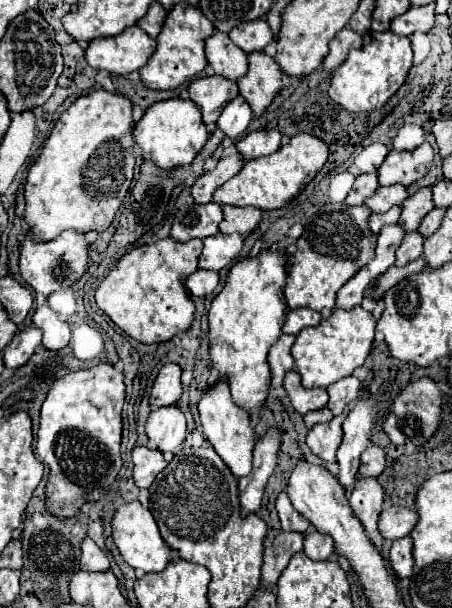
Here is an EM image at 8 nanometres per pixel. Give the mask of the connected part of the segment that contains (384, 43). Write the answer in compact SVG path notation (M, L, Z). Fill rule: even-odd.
M391 30L369 32L365 36L365 46L359 50L351 50L343 66L333 70L329 96L335 104L343 106L349 112L379 110L403 86L405 76L411 68L411 62L413 62L413 52L411 52L409 38L397 36Z

